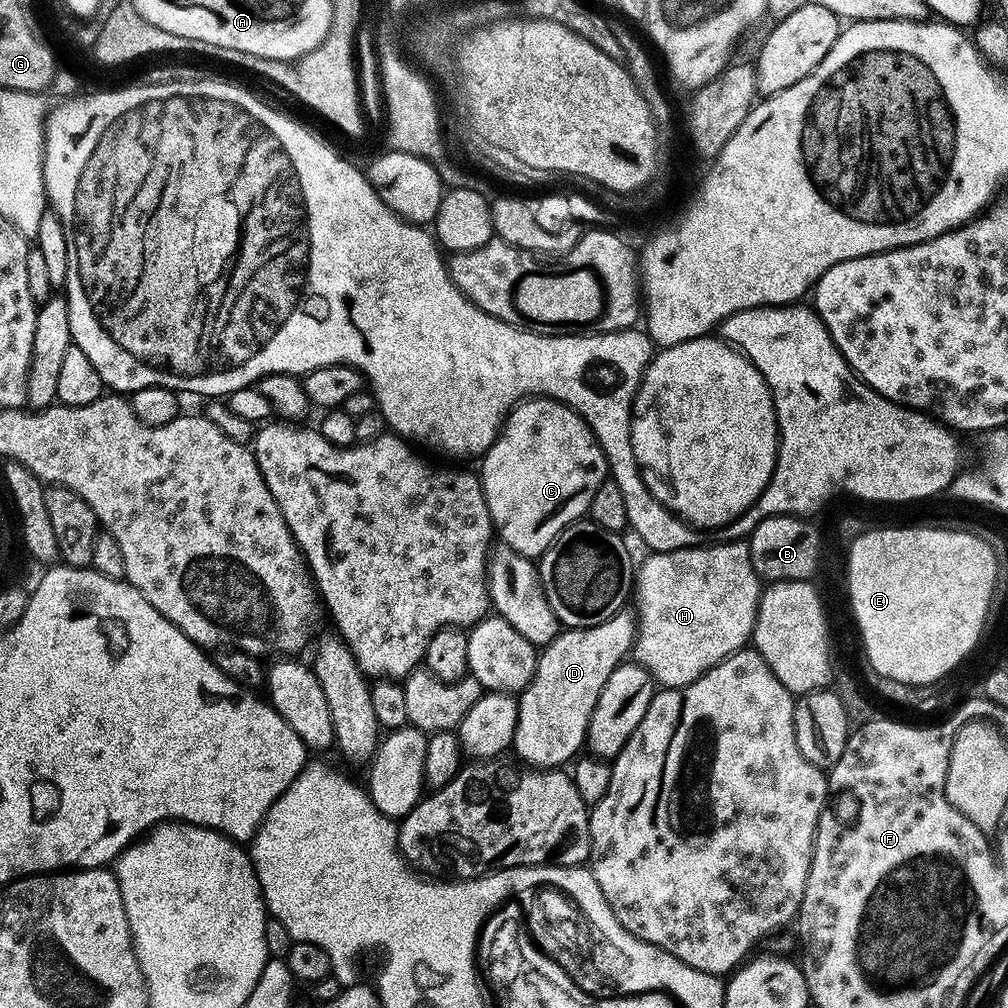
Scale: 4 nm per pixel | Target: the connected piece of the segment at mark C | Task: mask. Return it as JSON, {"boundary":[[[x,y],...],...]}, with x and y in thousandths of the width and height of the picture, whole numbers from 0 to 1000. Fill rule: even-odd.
{"boundary":[[[543,395],[516,398],[501,413],[495,433],[475,460],[491,531],[525,554],[539,552],[559,524],[576,515],[590,487],[604,475],[599,448],[582,419],[568,405]]]}

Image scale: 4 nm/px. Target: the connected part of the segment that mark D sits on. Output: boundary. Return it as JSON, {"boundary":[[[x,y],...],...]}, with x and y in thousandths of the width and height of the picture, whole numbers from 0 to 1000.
{"boundary":[[[616,605],[593,621],[557,626],[535,644],[529,673],[514,690],[514,720],[508,733],[510,746],[521,759],[556,762],[580,741],[583,714],[589,708],[593,688],[607,666],[620,658],[630,635],[630,610]]]}

